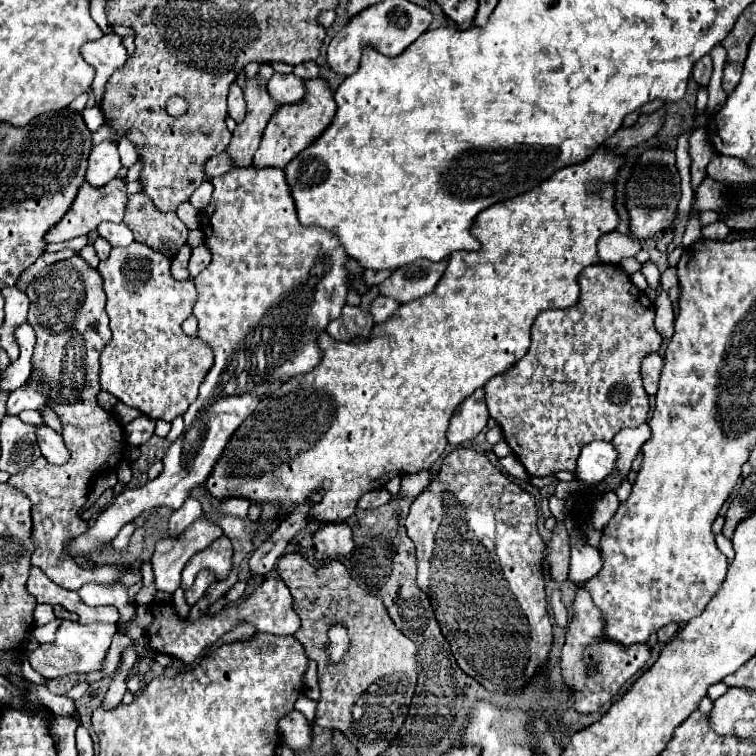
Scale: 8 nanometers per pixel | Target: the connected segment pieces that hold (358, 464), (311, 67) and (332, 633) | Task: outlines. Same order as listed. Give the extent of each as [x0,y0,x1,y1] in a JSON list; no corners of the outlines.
[[205,147,625,521],[293,61,319,79],[327,625,349,661]]

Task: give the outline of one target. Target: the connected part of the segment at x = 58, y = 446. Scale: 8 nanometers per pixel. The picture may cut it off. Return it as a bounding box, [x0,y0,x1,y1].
[37,427,69,465]

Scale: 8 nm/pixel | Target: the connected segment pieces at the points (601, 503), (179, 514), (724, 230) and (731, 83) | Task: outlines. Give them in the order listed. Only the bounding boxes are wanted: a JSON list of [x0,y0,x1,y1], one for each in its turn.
[[589,493,619,531],[169,497,203,537],[701,221,730,240],[723,63,743,93]]

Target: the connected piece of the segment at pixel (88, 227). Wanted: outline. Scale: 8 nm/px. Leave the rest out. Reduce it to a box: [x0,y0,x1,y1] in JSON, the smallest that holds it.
[47,179,127,243]

